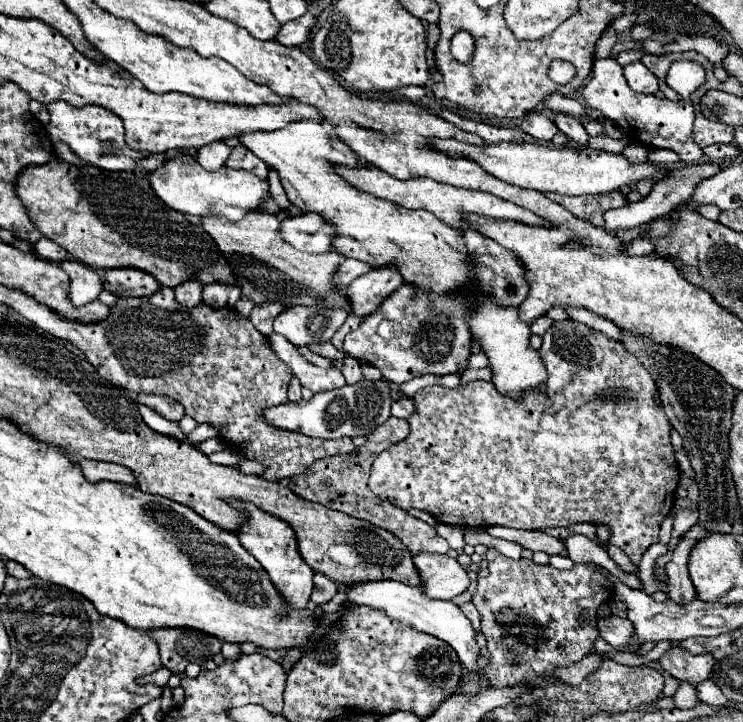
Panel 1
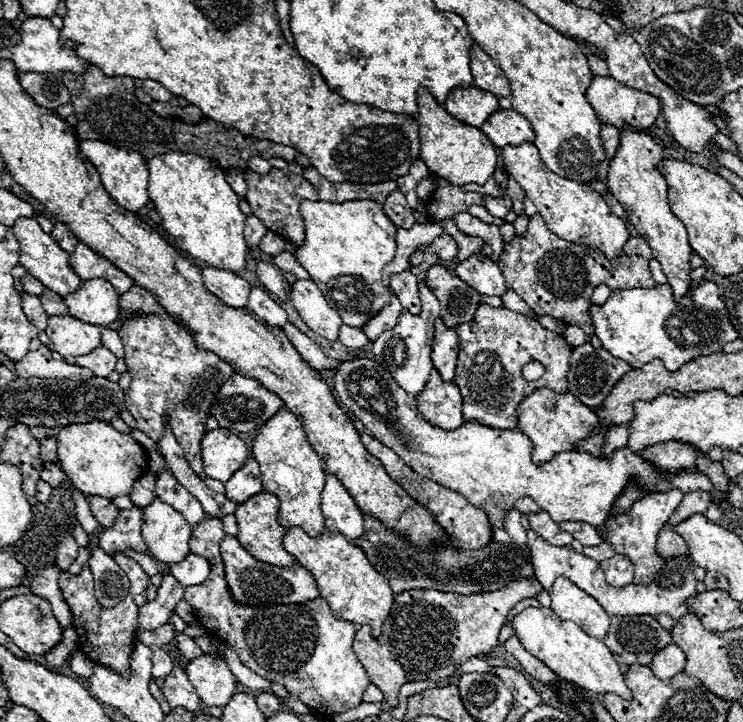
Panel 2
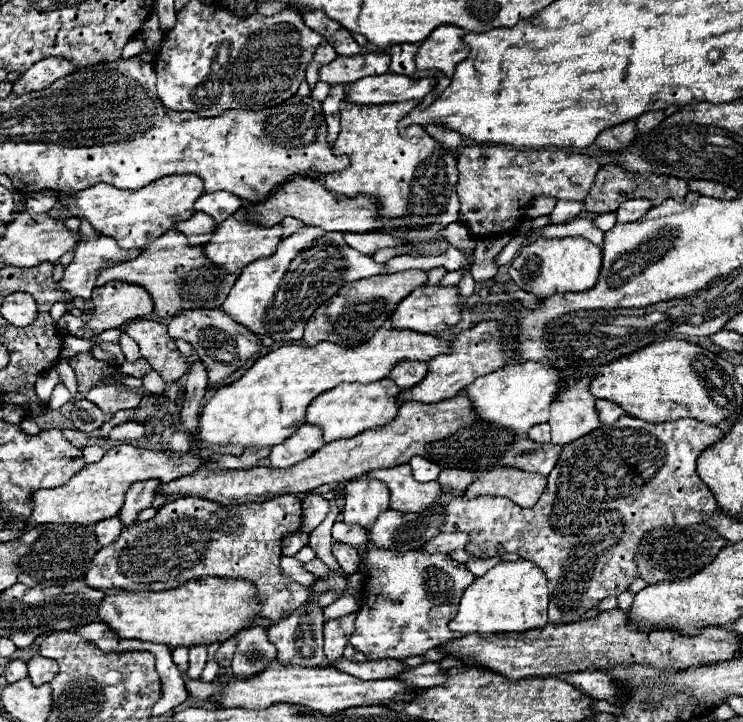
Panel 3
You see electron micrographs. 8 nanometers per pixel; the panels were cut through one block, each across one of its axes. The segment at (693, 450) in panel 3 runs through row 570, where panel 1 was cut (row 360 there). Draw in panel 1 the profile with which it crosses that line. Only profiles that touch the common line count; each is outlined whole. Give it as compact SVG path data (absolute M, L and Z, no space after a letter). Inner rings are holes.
M564 320L564 322L554 322L546 334L542 336L542 348L540 348L540 358L546 364L548 370L548 382L534 392L526 392L522 402L510 400L502 396L492 382L470 382L466 386L458 388L442 388L442 386L426 386L414 394L414 404L416 410L408 418L410 424L410 434L396 446L390 446L384 450L372 464L372 474L370 474L370 490L382 498L394 498L394 504L398 508L410 510L410 508L420 508L430 512L438 522L442 524L452 524L460 528L488 528L488 526L508 526L508 528L518 528L518 530L534 530L534 528L548 528L548 526L560 526L560 528L570 528L580 522L590 522L590 524L604 524L610 528L610 544L618 546L620 550L626 552L626 556L638 566L642 554L658 542L658 532L660 532L660 522L670 514L674 506L674 492L680 482L680 470L678 462L674 458L674 448L670 444L670 422L664 416L664 410L654 404L654 394L656 394L656 384L652 376L648 376L648 370L632 356L620 342L614 342L606 338L604 334L574 322L574 320Z

